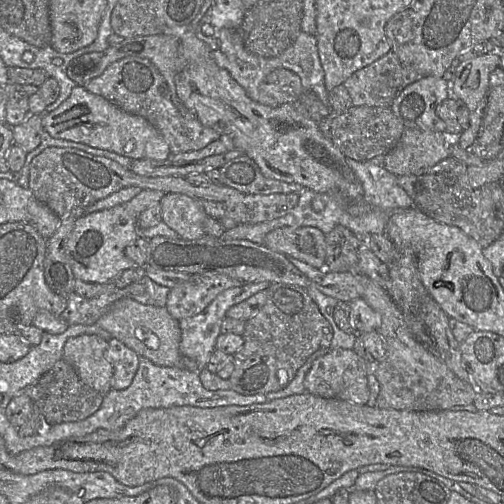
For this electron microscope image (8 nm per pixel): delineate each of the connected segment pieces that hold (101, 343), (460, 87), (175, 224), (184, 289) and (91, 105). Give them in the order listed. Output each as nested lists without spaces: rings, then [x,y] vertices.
[[[82,334],[66,340],[63,348],[63,359],[69,363],[80,380],[100,394],[111,390],[113,367],[106,358],[108,342],[94,334]]]
[[[492,51],[462,61],[451,82],[451,95],[474,111],[491,89],[490,74],[500,67],[500,52]]]
[[[165,193],[160,201],[162,221],[174,230],[181,239],[195,240],[205,235],[204,221],[208,216],[193,198],[181,193]]]
[[[224,274],[193,275],[190,280],[170,288],[167,296],[165,308],[178,321],[201,313],[222,291],[251,284]]]
[[[76,85],[70,96],[54,111],[42,115],[43,129],[55,139],[87,144],[112,151],[132,160],[166,160],[170,147],[163,135],[145,118],[127,113],[83,86]]]

